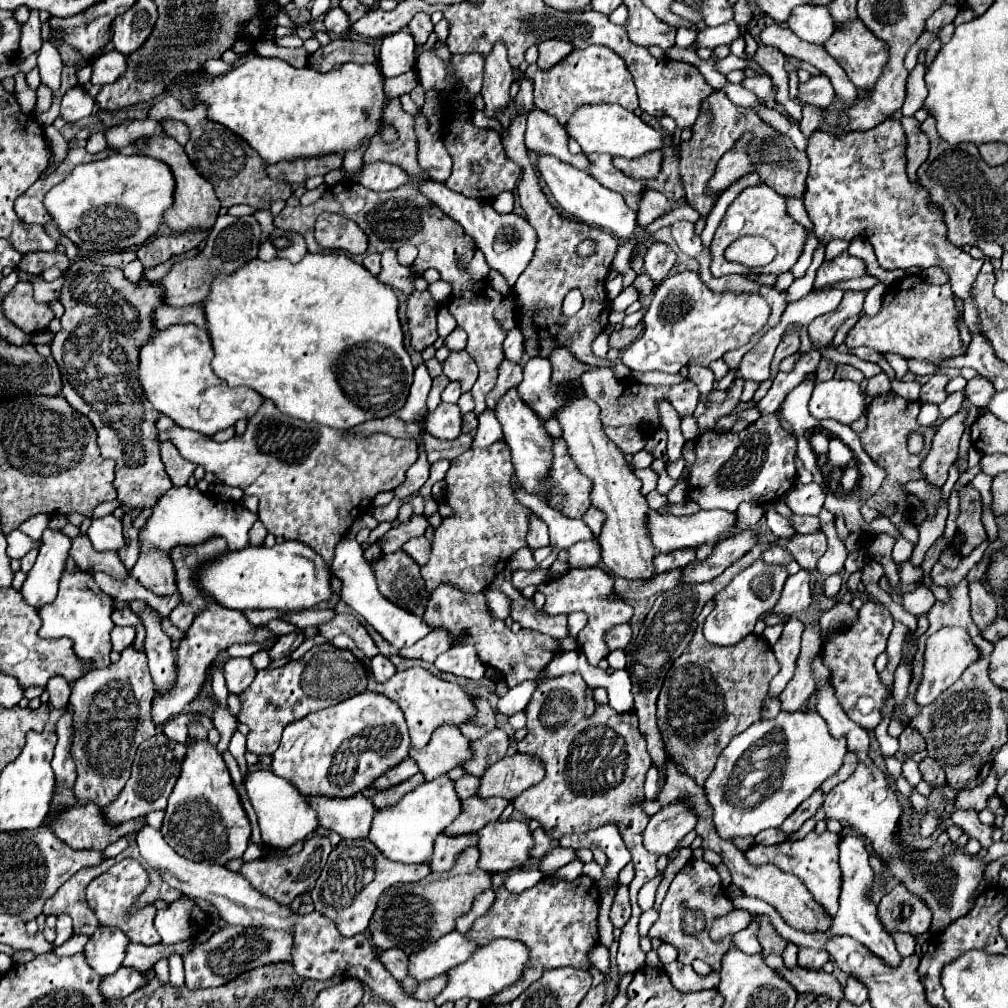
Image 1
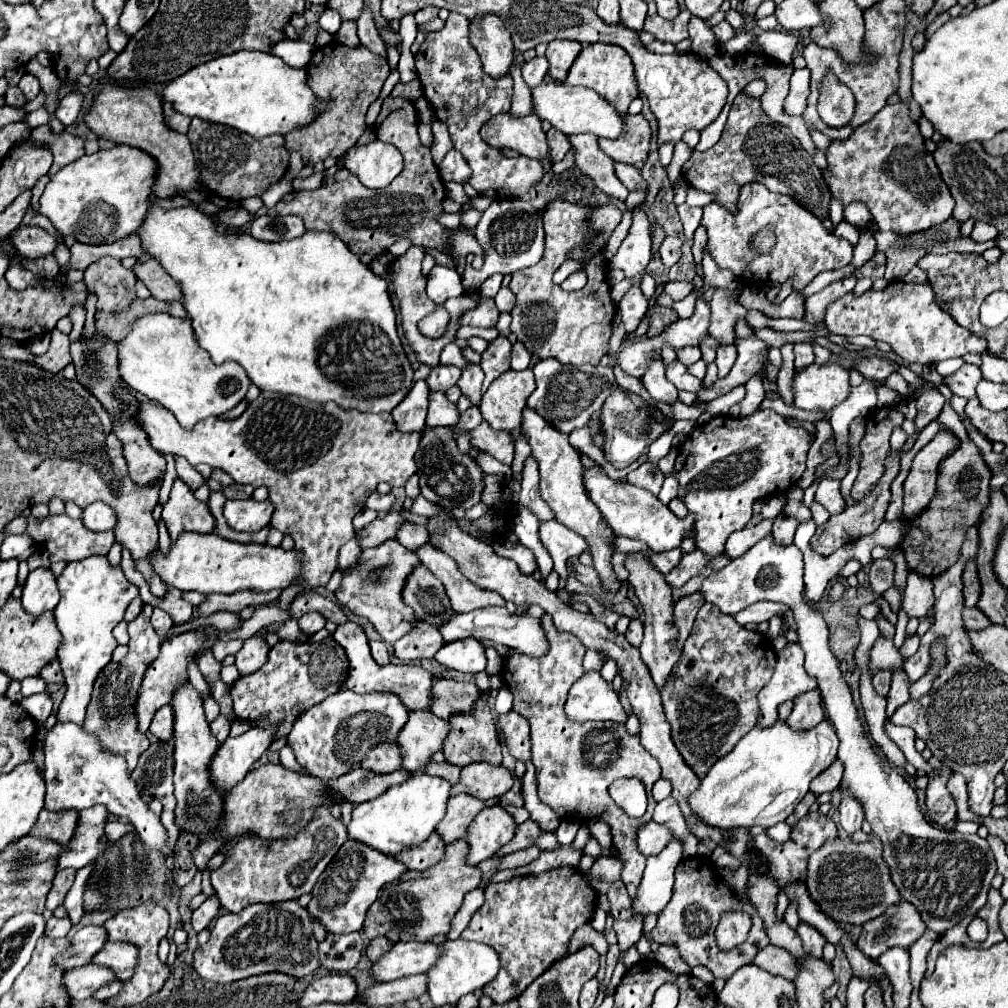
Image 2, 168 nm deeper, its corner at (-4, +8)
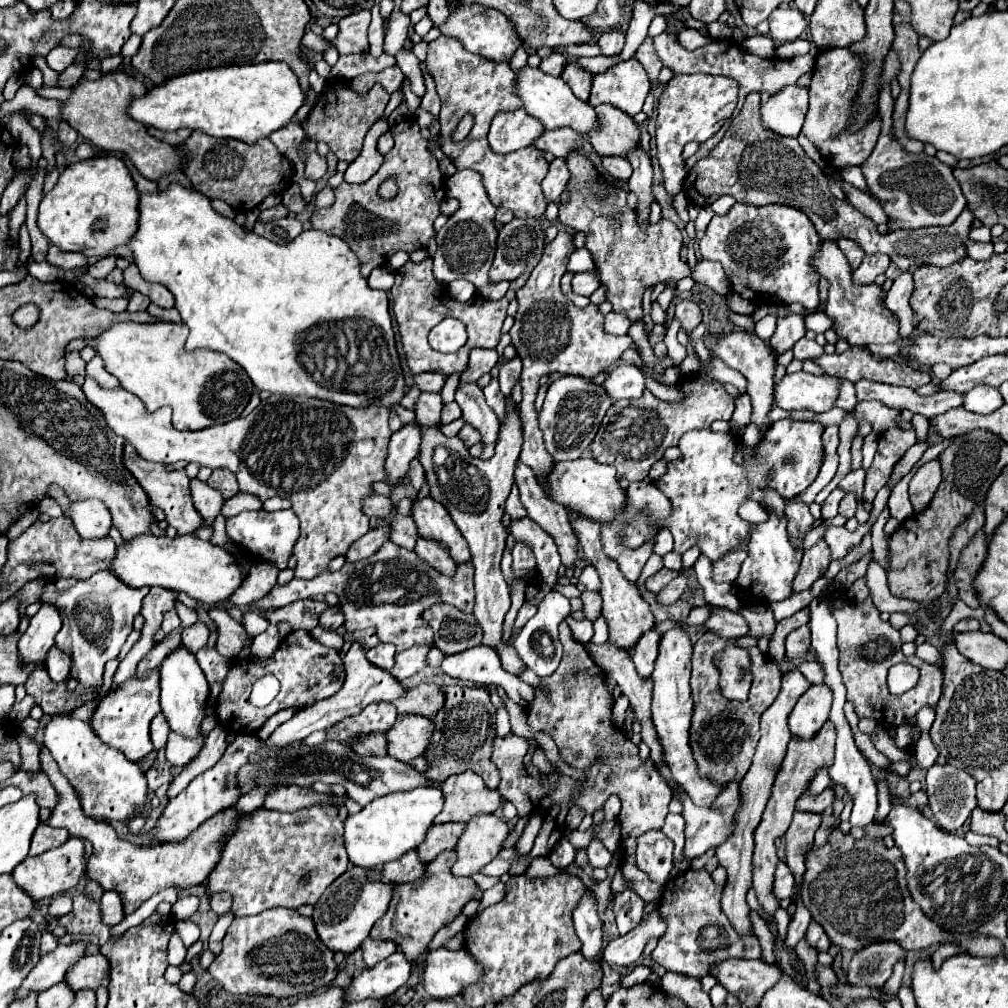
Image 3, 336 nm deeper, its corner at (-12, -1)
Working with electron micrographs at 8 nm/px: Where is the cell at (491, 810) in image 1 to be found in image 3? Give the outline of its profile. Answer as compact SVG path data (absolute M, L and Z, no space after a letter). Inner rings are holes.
M444 823L444 825L432 825L432 829L428 829L428 837L424 837L422 845L416 847L416 853L420 857L420 861L428 863L432 861L438 853L446 851L446 849L454 849L462 831L464 831L466 823Z

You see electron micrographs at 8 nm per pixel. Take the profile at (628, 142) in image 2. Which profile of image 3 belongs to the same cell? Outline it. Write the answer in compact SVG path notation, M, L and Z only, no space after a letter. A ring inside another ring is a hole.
M596 105L594 109L600 121L600 129L596 129L596 133L588 133L588 141L592 143L594 151L600 157L626 157L628 151L640 143L638 125L632 121L632 117L624 115L612 105Z

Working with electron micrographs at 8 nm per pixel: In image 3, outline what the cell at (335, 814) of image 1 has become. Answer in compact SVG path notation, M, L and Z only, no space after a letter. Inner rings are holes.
M48 749L40 751L40 761L42 761L44 773L50 777L52 785L60 793L60 801L46 823L50 827L64 827L64 829L68 829L70 835L84 837L94 845L94 853L88 859L88 875L94 881L98 881L104 891L120 893L120 899L124 905L124 915L134 913L146 899L150 899L154 893L166 889L166 887L176 887L176 889L184 891L194 885L200 885L210 875L210 871L216 867L216 863L220 859L222 835L230 829L236 829L242 819L242 813L238 813L236 809L230 807L230 809L216 813L204 825L200 825L200 829L196 829L196 833L192 833L188 837L188 841L178 841L178 843L172 841L172 843L162 843L162 845L138 847L138 845L132 845L130 841L120 839L110 823L100 823L96 819L84 817L78 797L76 797L76 791L72 789L68 779L60 773L60 769Z

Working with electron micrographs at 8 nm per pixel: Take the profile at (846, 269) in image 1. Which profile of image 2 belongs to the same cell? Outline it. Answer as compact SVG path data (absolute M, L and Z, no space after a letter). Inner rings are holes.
M760 182L744 184L740 188L736 214L728 212L716 202L704 206L702 226L708 230L708 252L712 254L718 268L732 270L736 278L744 282L764 282L764 284L780 282L782 284L786 278L792 278L794 288L802 290L820 272L836 270L852 262L854 246L848 240L838 238L830 230L826 230L822 222L804 206L796 204L792 196L770 192ZM768 222L776 226L776 246L768 254L754 254L748 248L748 240L758 228L762 228Z

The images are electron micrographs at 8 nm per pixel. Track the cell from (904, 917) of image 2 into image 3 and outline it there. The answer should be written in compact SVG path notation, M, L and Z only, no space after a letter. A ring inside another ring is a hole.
M872 943L858 951L846 971L850 985L858 987L882 987L896 961L904 959L906 951L898 943Z

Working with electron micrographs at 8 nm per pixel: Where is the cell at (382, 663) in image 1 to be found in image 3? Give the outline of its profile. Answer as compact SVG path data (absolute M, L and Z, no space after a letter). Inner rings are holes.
M378 643L376 647L372 647L372 649L366 653L366 657L368 657L368 661L370 661L372 665L376 665L376 667L380 667L380 669L392 669L392 665L394 665L394 653L396 653L394 645Z

